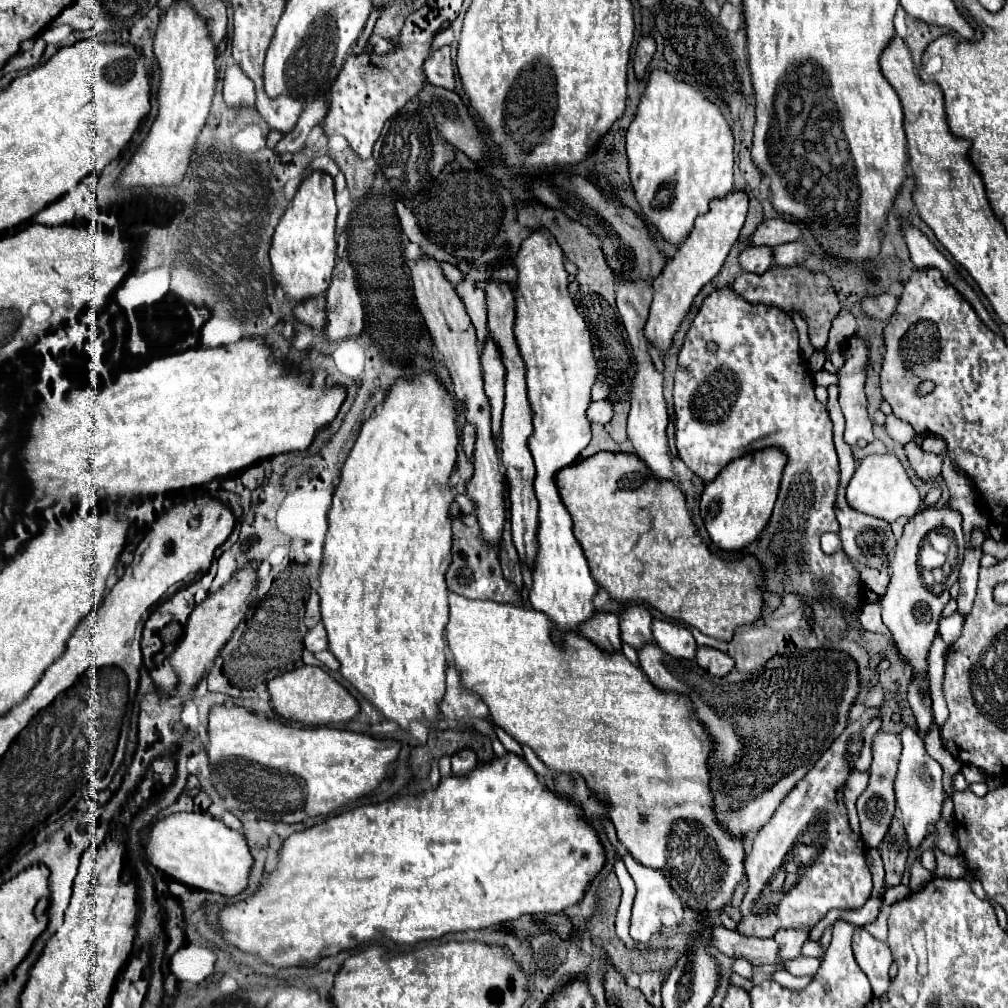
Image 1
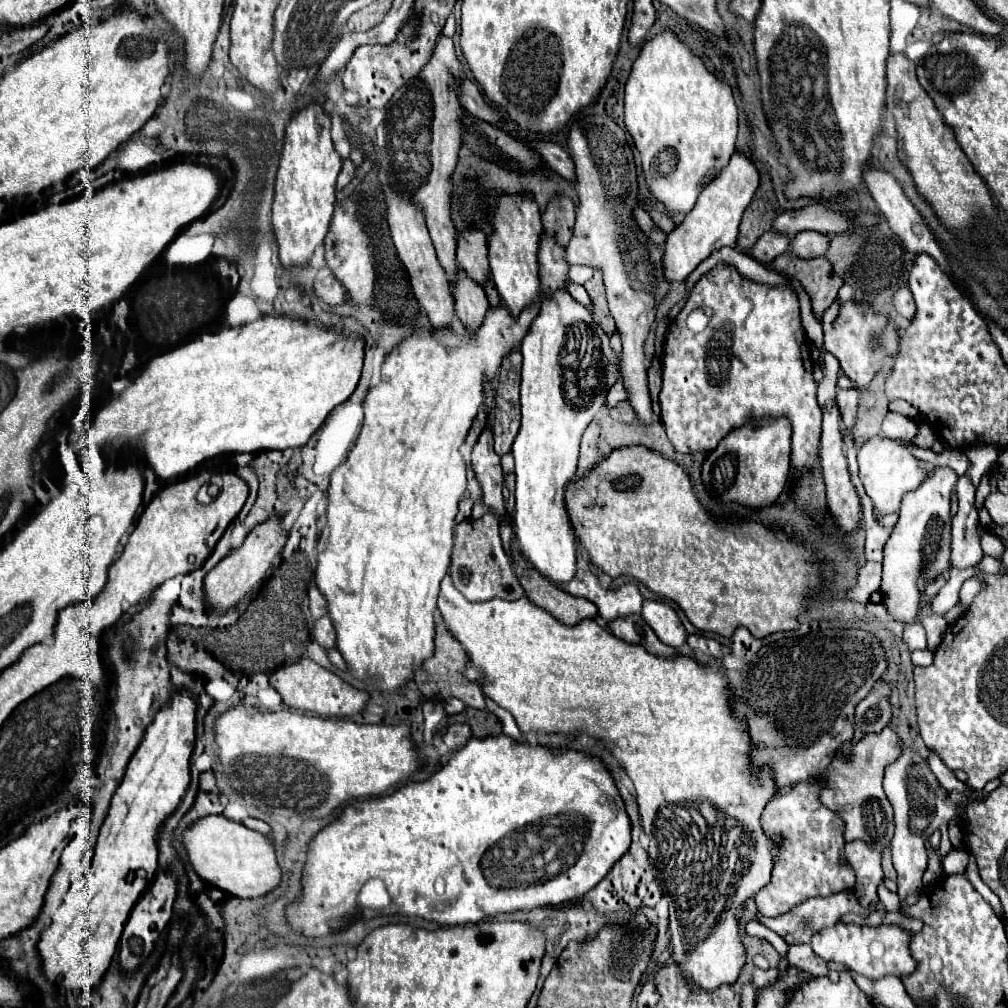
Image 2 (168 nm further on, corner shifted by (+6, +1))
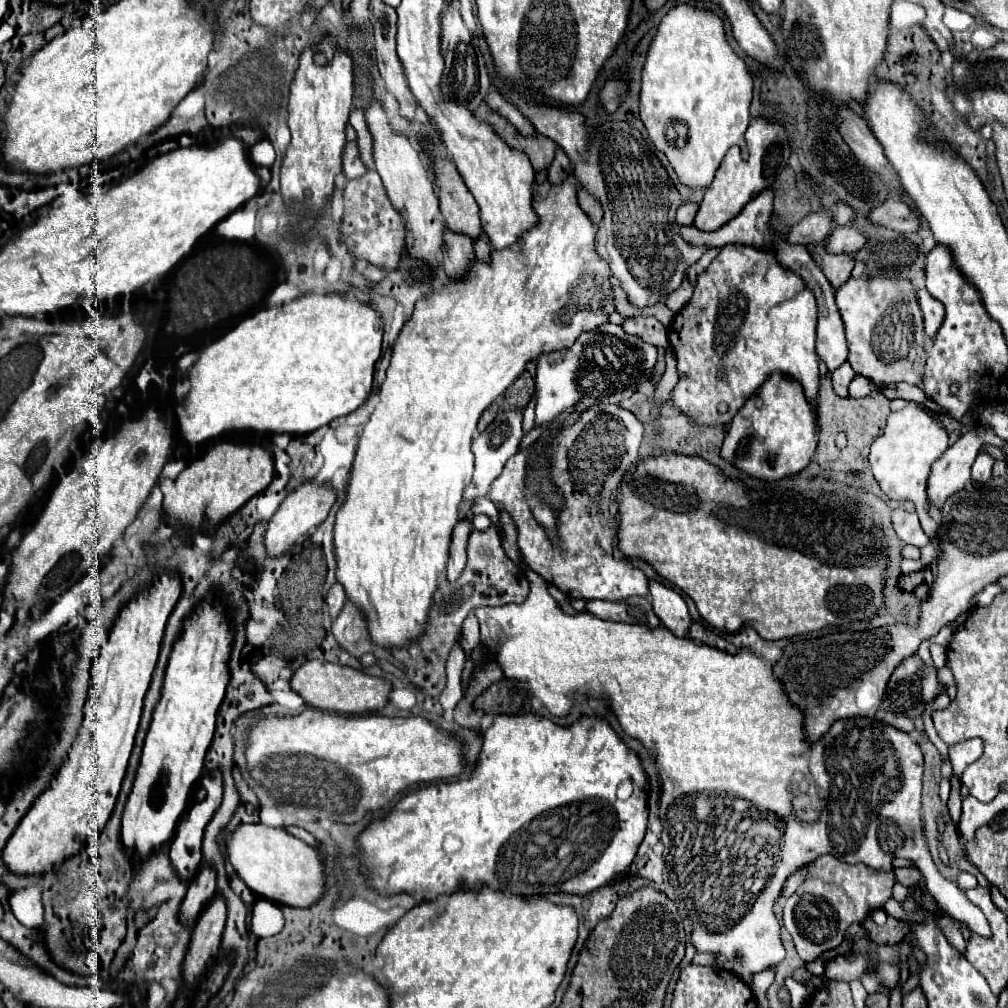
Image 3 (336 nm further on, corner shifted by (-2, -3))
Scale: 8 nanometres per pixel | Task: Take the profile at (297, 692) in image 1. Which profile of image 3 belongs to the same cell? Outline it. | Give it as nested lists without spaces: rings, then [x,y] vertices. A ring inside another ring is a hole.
[[[308,661],[300,669],[296,669],[292,677],[292,689],[306,701],[306,705],[312,705],[322,711],[334,711],[334,713],[372,713],[382,711],[388,703],[388,695],[392,691],[392,683],[382,677],[366,675],[358,669],[352,669],[348,665],[338,663],[326,663],[326,661]]]

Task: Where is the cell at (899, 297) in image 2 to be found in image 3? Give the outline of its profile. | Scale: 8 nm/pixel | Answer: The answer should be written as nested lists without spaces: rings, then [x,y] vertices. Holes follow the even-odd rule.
[[[926,289],[918,291],[918,301],[920,301],[922,313],[924,313],[926,335],[932,339],[936,335],[936,329],[940,329],[940,325],[944,321],[944,305],[940,305],[940,301],[934,301]]]

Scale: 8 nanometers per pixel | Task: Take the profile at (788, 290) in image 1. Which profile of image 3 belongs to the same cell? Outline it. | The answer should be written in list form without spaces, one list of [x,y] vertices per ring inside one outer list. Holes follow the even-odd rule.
[[[824,243],[820,245],[810,245],[810,255],[816,261],[816,265],[820,267],[820,271],[826,275],[826,279],[834,285],[834,289],[838,289],[848,277],[850,271],[854,267],[854,259],[852,255],[832,255],[826,251]]]

